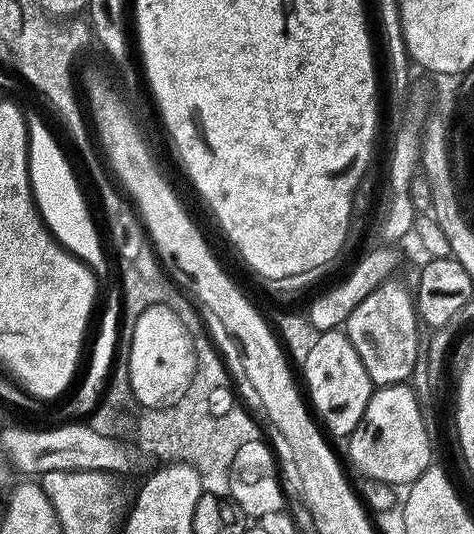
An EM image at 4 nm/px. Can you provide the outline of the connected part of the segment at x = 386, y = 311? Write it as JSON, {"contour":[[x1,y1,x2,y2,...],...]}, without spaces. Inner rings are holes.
{"contour":[[385,281,375,287,350,313,342,330,347,335,354,353,362,361,373,388,394,387,411,380,415,363,422,355,422,337,416,332,418,314,414,295,400,283]]}

